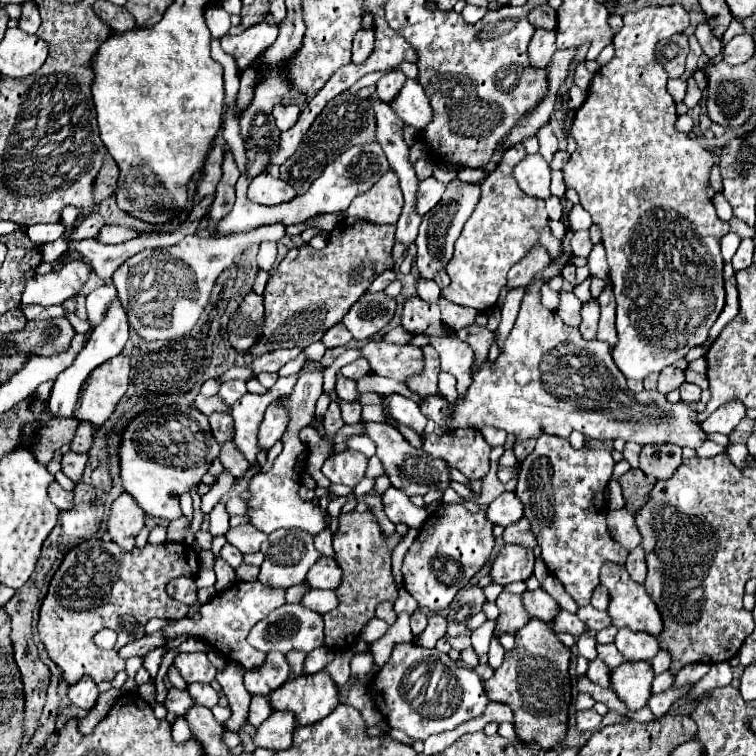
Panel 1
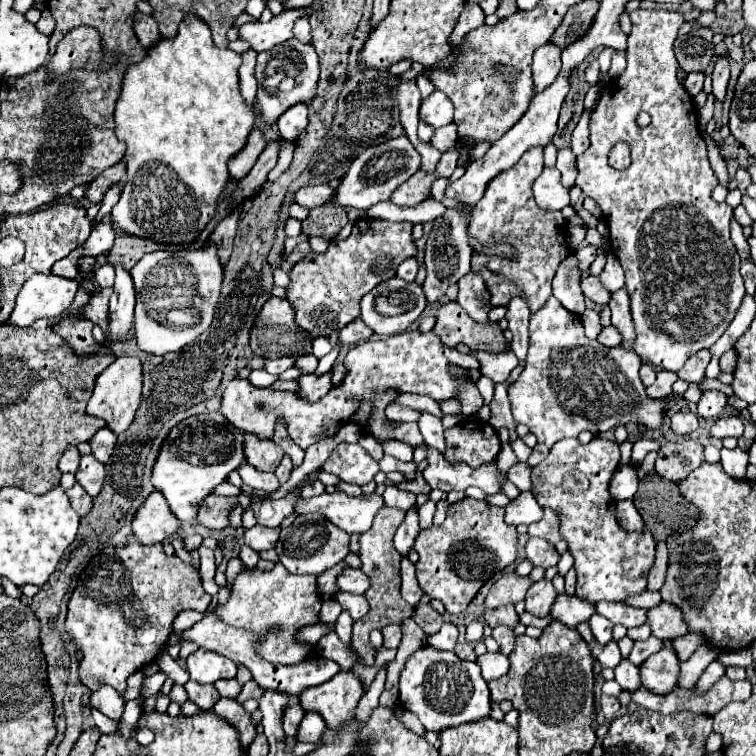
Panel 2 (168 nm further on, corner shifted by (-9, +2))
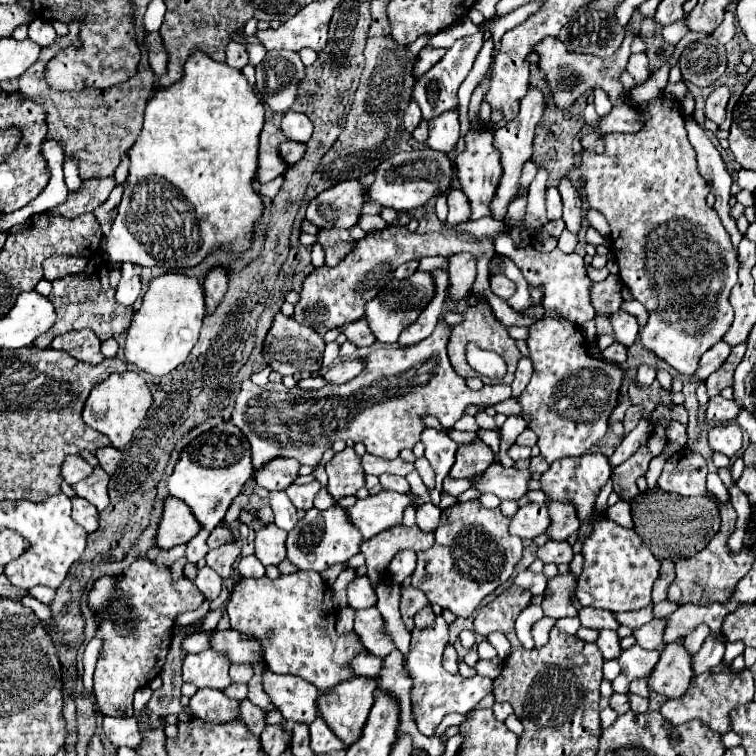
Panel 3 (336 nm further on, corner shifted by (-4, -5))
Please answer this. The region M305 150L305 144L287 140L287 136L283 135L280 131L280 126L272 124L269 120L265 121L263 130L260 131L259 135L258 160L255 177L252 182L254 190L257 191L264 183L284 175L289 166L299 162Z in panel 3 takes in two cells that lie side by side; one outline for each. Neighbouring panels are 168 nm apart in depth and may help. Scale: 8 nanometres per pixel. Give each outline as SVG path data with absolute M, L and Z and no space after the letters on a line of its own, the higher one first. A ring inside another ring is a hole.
M267 120L260 131L258 143L258 160L252 186L258 190L260 186L285 174L289 167L280 157L278 149L281 143L287 142L287 136L280 131L280 126Z
M287 140L287 142L281 143L278 152L280 157L283 158L283 162L291 166L293 163L299 162L305 150L305 144Z

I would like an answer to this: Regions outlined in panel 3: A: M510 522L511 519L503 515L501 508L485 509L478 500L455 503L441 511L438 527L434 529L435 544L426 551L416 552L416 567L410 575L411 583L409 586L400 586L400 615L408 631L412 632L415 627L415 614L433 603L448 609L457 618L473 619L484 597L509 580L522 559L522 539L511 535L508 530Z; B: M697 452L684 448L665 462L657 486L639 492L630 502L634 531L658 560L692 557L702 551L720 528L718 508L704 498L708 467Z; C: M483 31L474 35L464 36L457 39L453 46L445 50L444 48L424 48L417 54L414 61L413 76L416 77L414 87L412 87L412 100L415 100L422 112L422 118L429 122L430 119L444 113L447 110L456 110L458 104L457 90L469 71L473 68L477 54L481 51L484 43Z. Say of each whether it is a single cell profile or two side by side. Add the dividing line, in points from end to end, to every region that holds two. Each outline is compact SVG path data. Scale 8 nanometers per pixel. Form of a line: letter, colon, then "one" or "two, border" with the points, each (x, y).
A: two, border (409, 584), (418, 588), (430, 603)
B: two, border (657, 486), (681, 495), (703, 496)
C: two, border (447, 50), (437, 62), (416, 78)

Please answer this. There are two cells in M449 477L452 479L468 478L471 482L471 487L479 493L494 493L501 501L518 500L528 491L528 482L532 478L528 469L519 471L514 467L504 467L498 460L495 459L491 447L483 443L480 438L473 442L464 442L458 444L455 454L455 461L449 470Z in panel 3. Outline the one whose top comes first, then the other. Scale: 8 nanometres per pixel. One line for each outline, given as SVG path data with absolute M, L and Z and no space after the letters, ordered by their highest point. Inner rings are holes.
M480 438L473 442L464 442L458 444L455 461L448 476L452 479L464 479L468 476L478 475L494 461L496 459L491 447L483 443Z
M498 460L491 463L487 469L483 472L478 473L478 475L468 476L469 482L471 482L471 487L476 489L479 493L494 493L497 495L501 501L505 500L518 500L524 495L527 494L528 491L528 482L532 478L531 474L529 474L528 469L524 469L519 471L514 467L504 467Z

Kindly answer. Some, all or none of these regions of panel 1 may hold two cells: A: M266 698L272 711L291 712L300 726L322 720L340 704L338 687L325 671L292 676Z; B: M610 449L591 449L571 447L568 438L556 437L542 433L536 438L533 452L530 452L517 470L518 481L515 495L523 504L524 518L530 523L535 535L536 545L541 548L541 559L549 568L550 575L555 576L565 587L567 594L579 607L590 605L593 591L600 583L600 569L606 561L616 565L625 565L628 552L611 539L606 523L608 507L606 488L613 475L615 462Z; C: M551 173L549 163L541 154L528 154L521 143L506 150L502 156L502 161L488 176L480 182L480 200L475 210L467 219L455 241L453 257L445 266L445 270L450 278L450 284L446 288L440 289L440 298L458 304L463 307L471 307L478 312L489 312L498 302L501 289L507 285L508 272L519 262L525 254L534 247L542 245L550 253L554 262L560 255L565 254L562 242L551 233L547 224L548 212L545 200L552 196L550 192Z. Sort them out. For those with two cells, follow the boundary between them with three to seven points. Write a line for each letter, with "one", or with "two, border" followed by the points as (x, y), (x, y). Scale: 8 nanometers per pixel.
A: one
B: one
C: two, border (526, 154), (512, 169), (511, 174), (520, 189), (544, 201)

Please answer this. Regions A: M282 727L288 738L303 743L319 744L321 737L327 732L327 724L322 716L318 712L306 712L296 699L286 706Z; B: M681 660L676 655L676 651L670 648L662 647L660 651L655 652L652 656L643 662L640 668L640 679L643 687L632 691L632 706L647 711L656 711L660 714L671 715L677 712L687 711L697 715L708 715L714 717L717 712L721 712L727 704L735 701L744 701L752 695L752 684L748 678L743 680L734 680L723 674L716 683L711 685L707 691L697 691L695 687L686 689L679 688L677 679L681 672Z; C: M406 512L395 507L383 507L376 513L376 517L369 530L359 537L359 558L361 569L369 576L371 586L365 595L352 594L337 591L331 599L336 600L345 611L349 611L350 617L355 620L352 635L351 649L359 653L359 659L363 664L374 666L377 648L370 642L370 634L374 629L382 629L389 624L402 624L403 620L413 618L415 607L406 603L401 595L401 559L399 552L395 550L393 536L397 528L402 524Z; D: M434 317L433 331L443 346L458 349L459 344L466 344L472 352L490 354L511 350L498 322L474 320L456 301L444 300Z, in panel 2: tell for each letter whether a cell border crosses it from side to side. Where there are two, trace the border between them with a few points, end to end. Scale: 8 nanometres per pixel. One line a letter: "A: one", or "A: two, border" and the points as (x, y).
A: two, border (306, 712), (297, 727), (295, 738)
B: two, border (676, 684), (666, 693), (655, 693), (645, 689), (643, 686)
C: two, border (365, 595), (364, 597), (370, 608), (360, 619), (355, 620)
D: one

